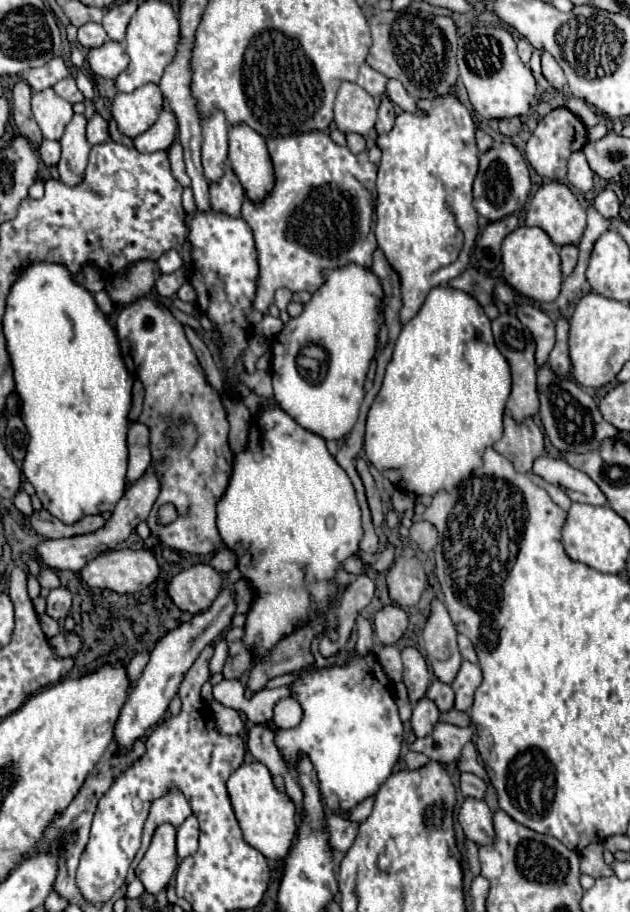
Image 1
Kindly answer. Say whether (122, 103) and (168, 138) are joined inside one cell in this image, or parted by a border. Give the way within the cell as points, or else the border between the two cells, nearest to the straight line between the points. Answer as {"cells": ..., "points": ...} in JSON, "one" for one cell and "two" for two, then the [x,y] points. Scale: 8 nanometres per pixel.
{"cells":"two","points":[[133,139],[149,130],[157,121],[159,112],[164,109]]}

